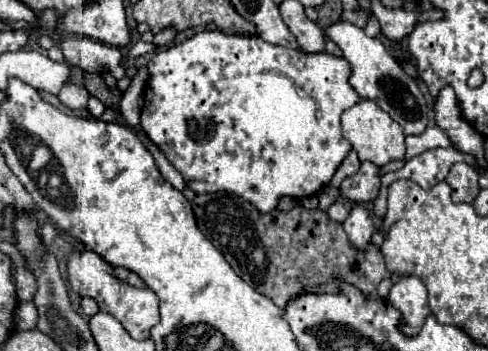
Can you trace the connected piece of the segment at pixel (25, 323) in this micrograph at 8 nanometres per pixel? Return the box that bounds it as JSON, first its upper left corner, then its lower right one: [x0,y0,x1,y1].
[16,301,38,329]

